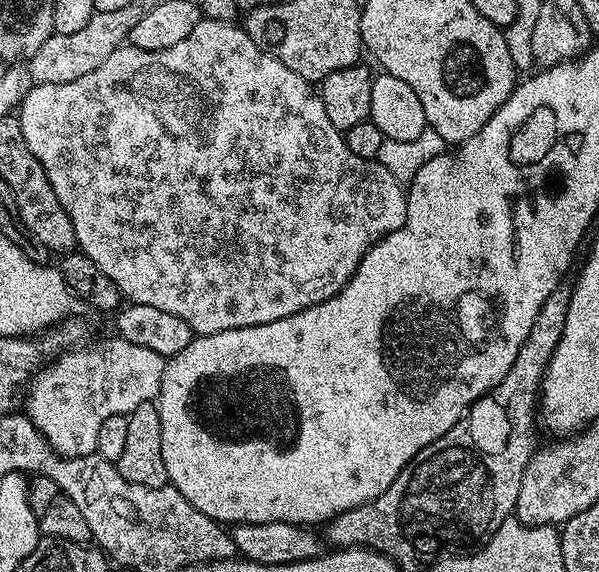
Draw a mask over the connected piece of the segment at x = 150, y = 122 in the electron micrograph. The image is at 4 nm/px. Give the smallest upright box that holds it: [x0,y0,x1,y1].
[17,19,407,336]

